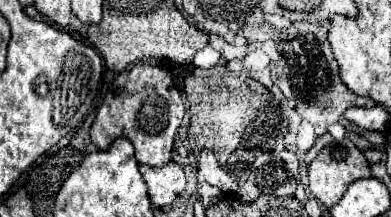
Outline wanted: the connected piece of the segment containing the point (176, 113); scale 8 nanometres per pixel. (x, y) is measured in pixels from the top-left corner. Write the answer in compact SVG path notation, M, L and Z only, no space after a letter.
M142 61L118 73L112 86L92 123L92 143L98 149L108 149L114 139L126 137L136 149L138 163L164 167L172 159L172 141L184 117L184 103L174 87L170 71L162 65Z

